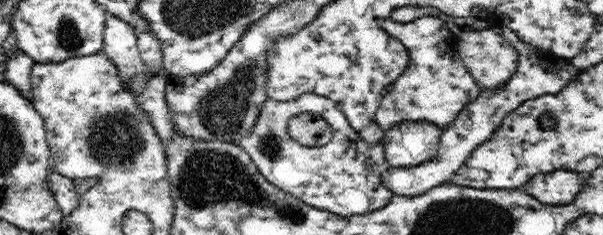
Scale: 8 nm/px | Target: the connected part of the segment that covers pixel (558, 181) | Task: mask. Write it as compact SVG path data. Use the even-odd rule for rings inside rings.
M565 171L539 175L524 185L524 192L542 204L564 206L575 199L585 178Z

